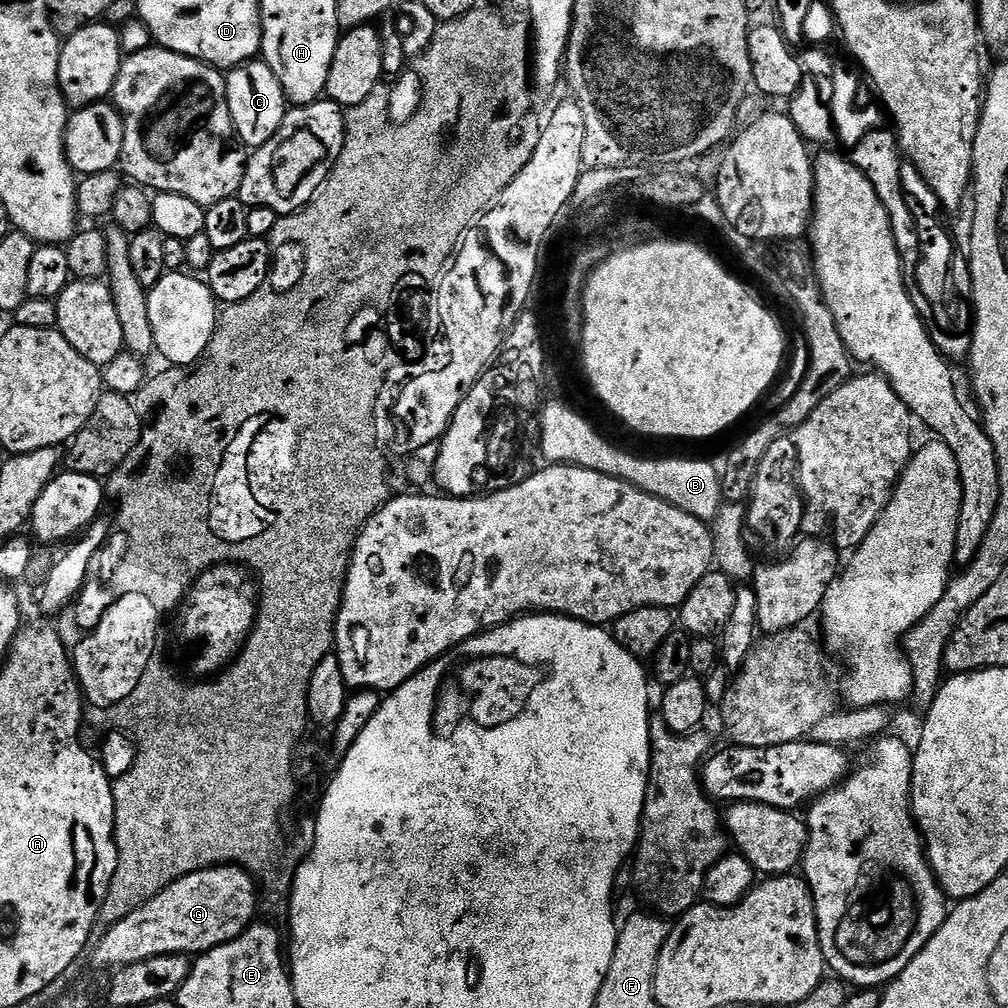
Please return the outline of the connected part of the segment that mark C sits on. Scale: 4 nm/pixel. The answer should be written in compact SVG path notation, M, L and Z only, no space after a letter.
M263 59L250 60L246 64L240 64L227 73L224 81L228 105L230 106L230 118L232 126L236 129L239 143L245 149L255 150L260 148L282 126L282 118L286 111L284 91L270 66Z

